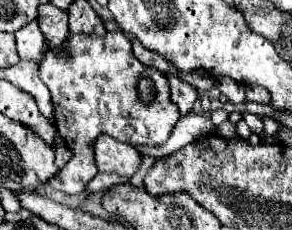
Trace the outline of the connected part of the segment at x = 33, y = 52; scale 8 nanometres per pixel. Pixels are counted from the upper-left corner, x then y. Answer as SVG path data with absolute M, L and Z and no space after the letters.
M32 22L16 32L16 44L18 44L18 54L22 60L32 60L36 64L42 62L44 58L44 36L40 32L38 22Z

